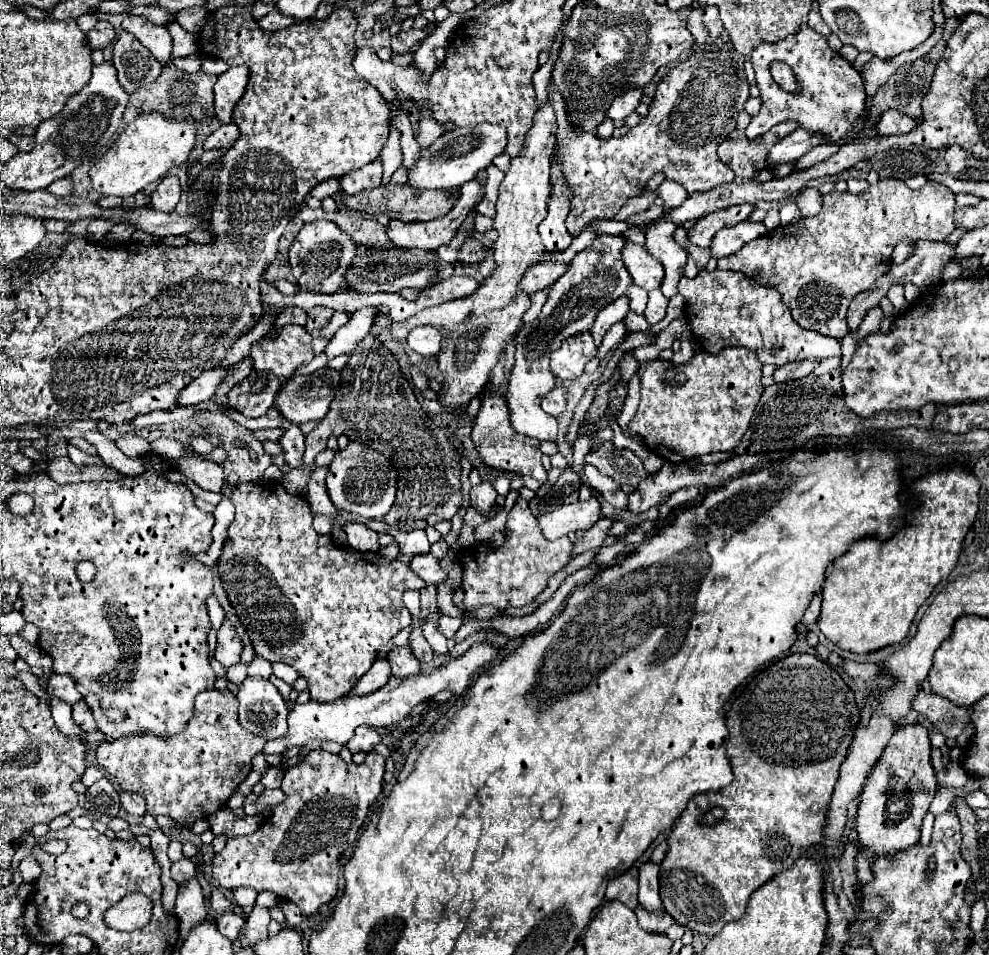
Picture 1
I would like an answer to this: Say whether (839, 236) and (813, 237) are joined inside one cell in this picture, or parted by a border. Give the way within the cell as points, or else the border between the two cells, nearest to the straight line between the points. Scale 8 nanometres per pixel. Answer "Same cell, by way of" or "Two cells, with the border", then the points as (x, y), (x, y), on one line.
Same cell, by way of (827, 238)

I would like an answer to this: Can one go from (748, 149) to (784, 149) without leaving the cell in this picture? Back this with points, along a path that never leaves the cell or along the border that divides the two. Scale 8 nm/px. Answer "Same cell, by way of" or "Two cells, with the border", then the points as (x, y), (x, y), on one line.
Two cells, with the border (765, 168), (765, 157), (768, 149), (771, 149), (771, 146), (776, 144), (776, 141), (782, 140), (782, 137), (788, 136), (800, 127)

